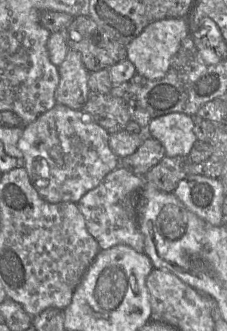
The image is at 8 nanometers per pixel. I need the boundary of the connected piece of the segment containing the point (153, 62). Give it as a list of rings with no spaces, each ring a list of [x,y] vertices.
[[[166,18],[149,22],[144,30],[127,47],[127,58],[134,64],[136,73],[150,80],[162,79],[181,42],[189,36],[182,18]]]

